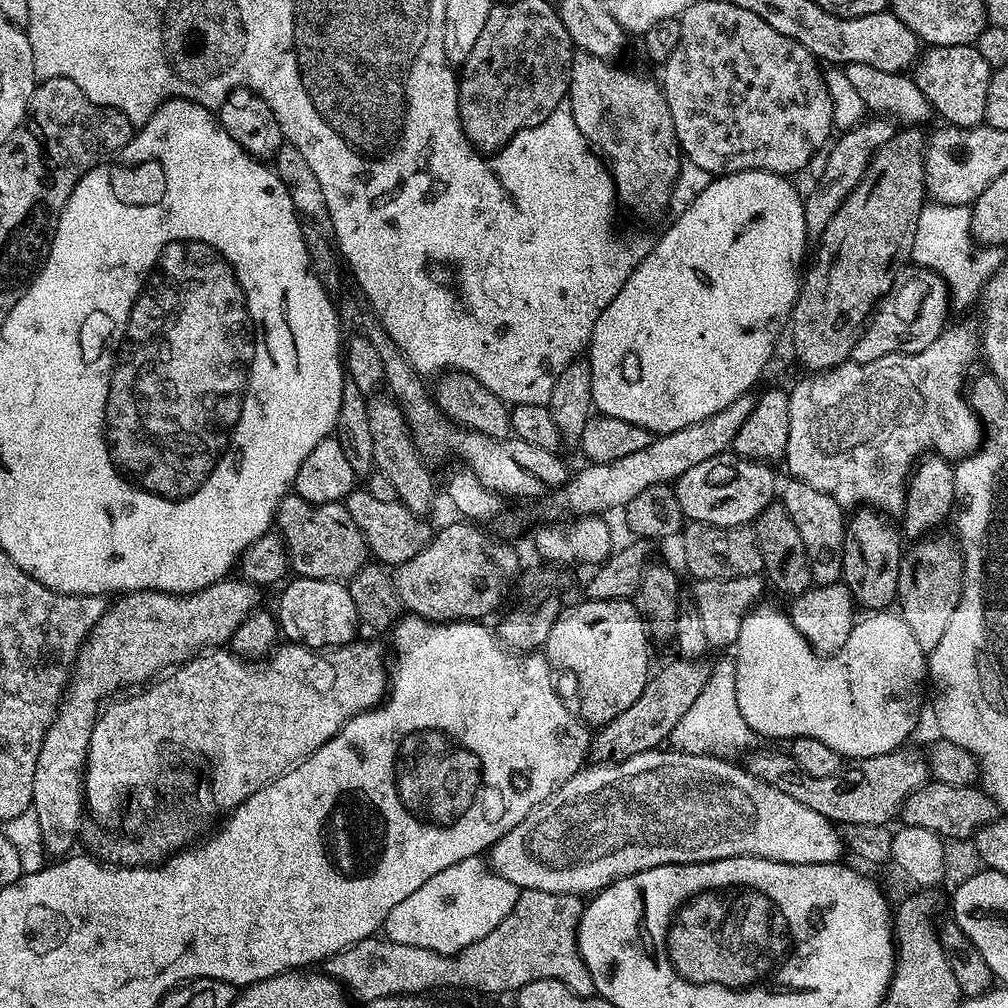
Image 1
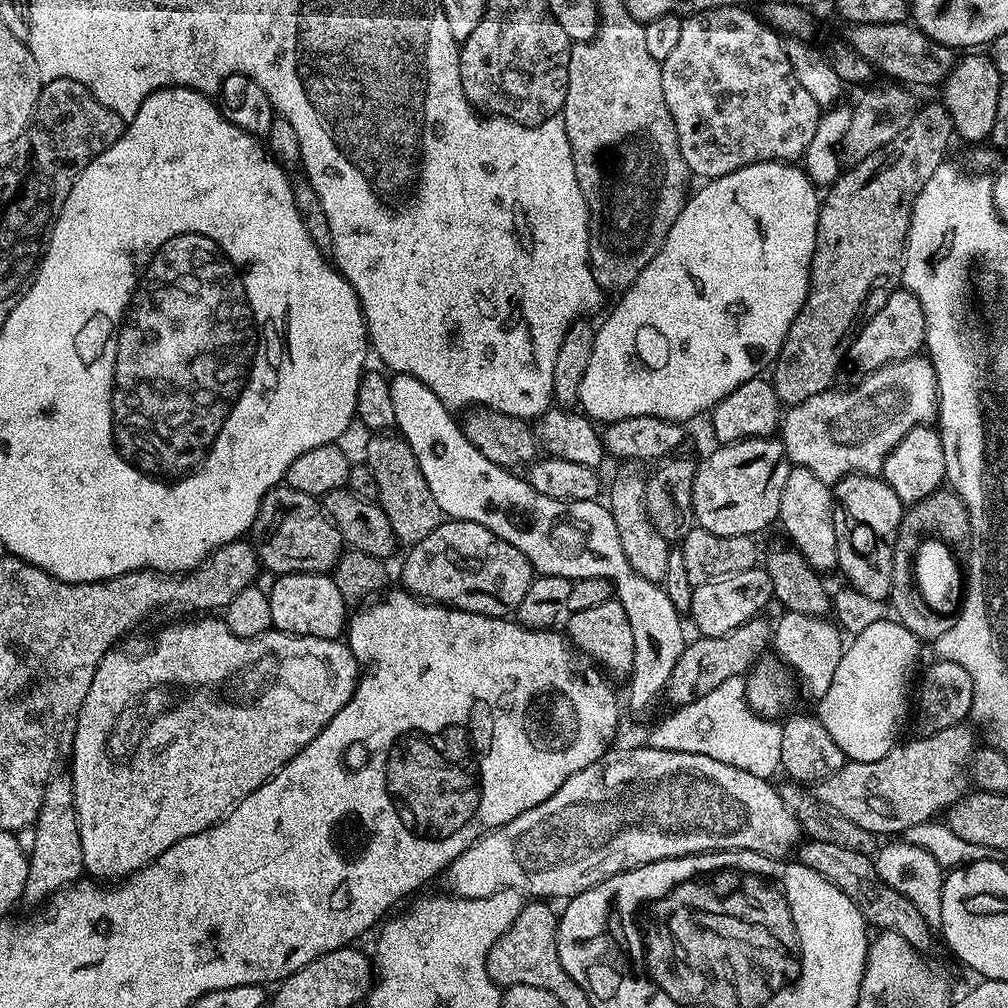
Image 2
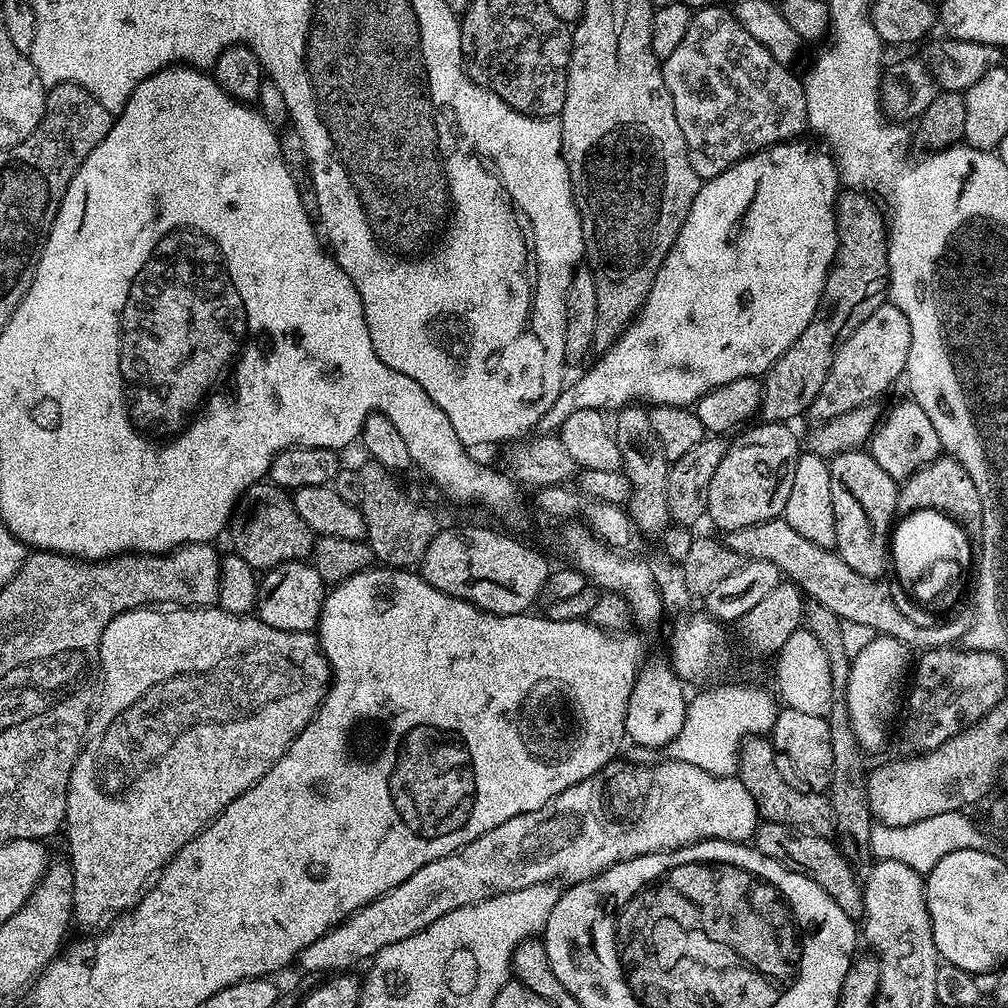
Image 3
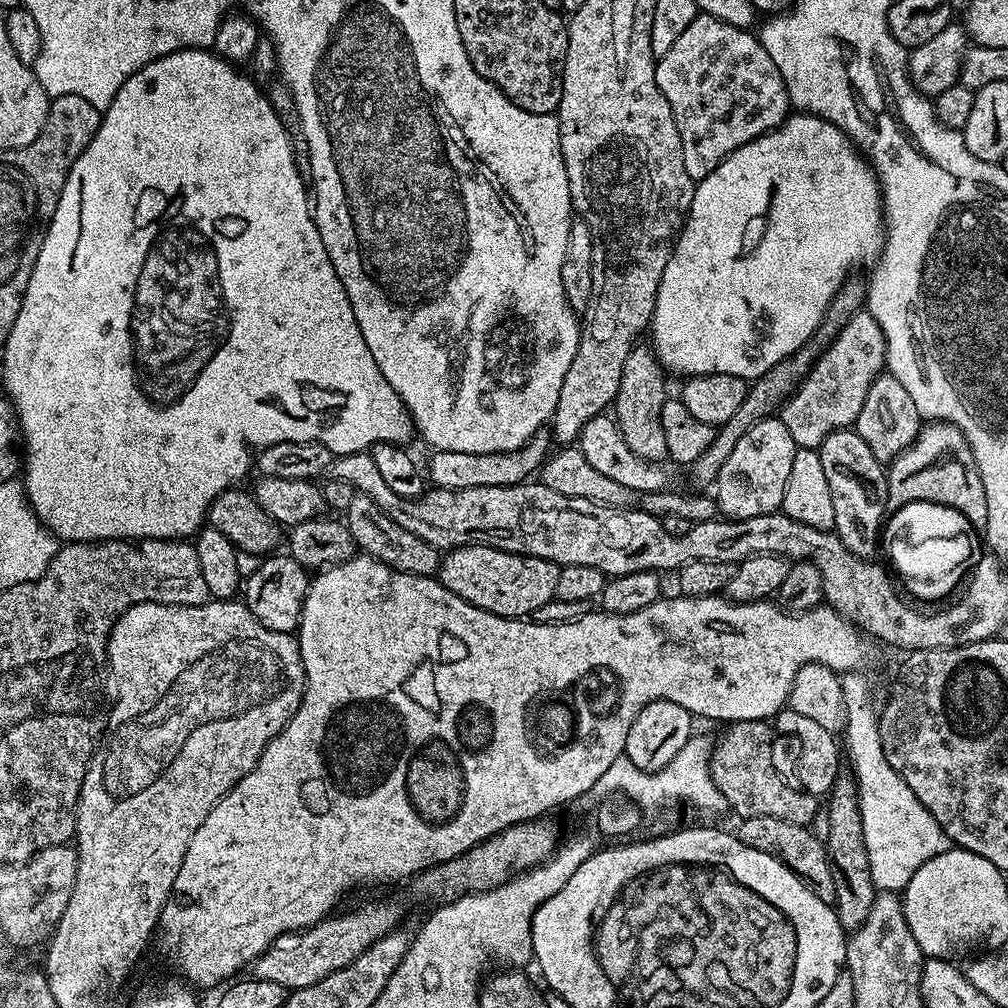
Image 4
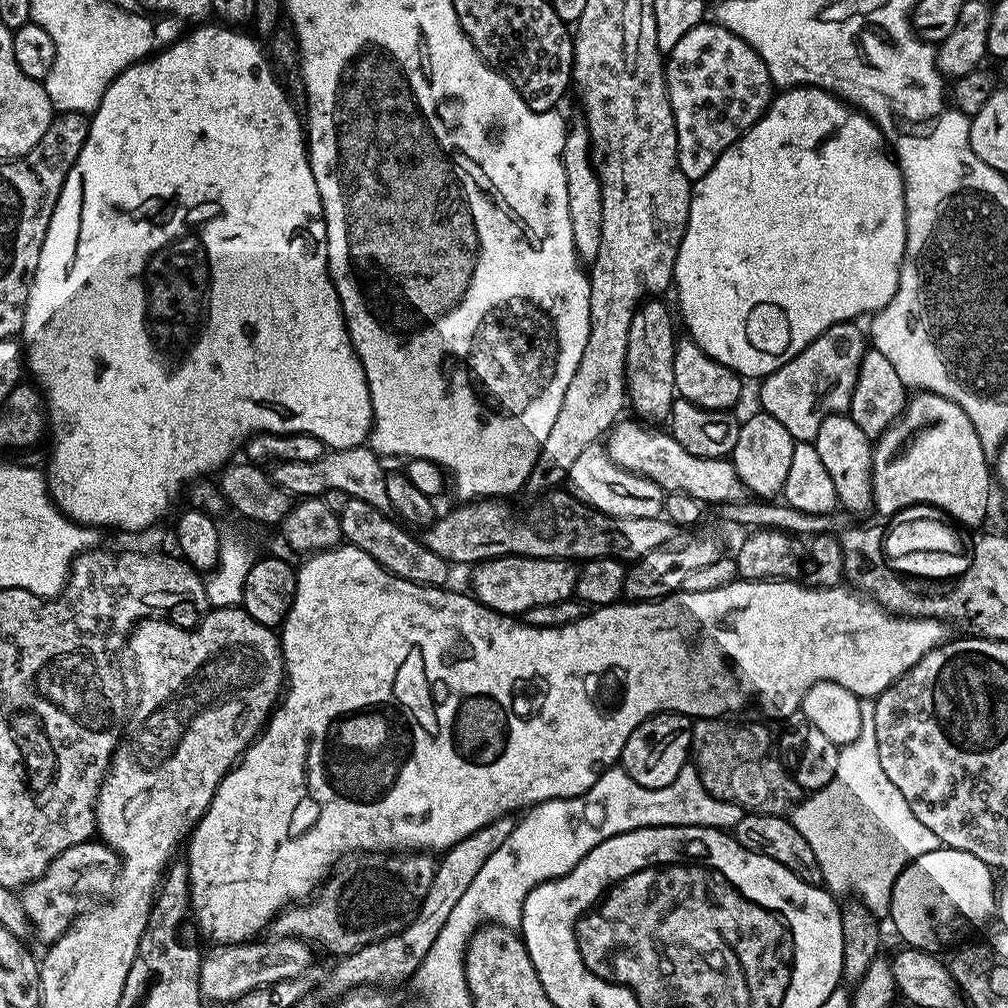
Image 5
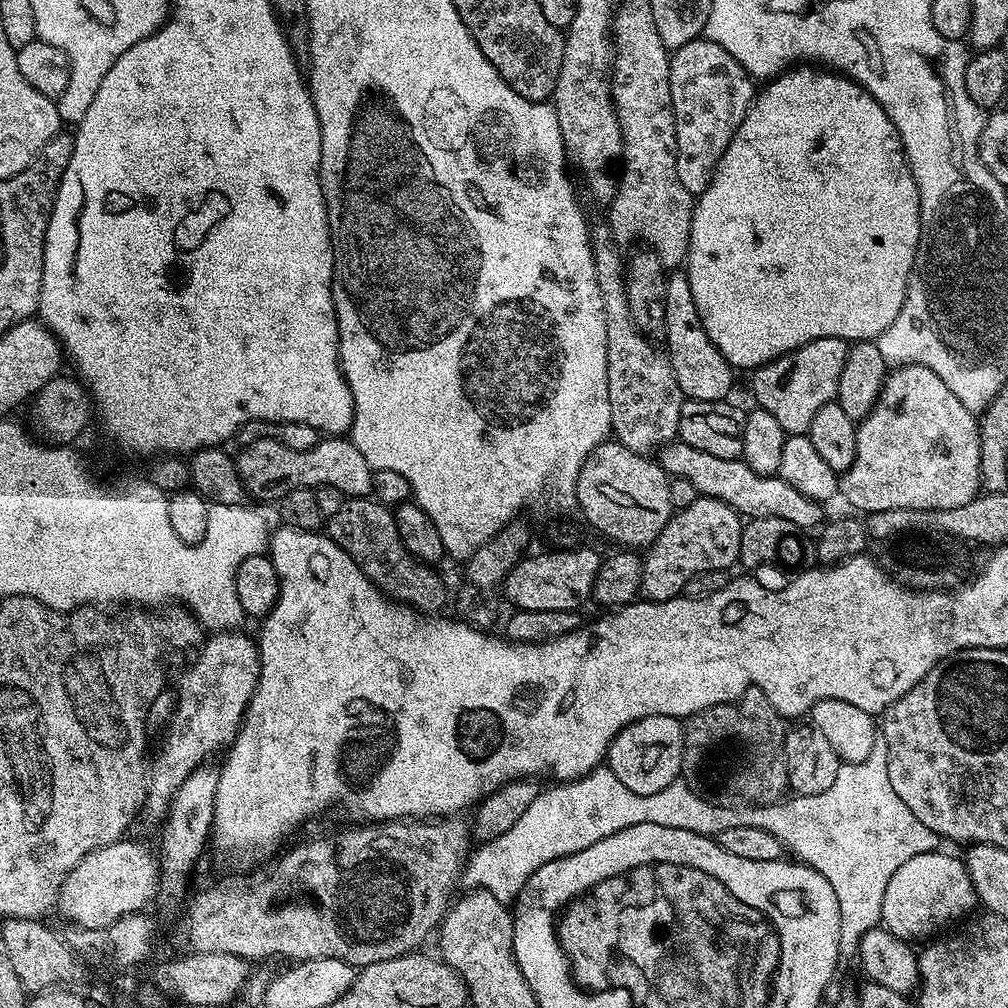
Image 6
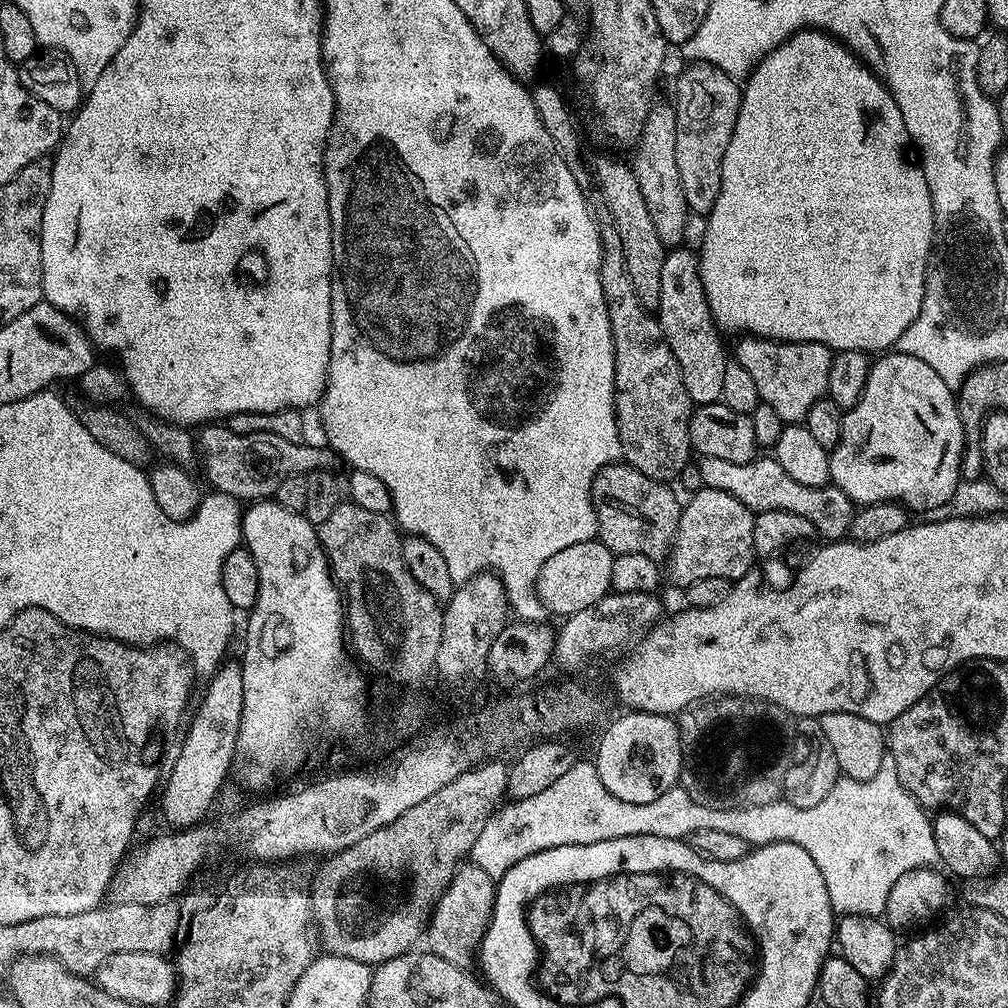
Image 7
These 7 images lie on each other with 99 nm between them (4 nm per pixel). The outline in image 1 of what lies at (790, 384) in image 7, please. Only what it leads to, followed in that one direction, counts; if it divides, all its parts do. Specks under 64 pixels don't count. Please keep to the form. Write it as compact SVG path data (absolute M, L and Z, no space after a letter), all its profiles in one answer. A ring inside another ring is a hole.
M906 266L896 275L892 289L877 304L864 333L854 346L851 359L855 363L865 364L874 362L874 358L882 358L887 352L926 350L930 342L943 334L949 323L948 312L950 313L950 297L947 282L928 268Z

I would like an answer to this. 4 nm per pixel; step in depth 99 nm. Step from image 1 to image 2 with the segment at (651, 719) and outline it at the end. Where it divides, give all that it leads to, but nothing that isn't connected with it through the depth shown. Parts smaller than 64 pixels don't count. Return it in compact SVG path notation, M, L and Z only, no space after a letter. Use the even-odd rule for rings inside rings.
M757 618L750 622L742 622L738 630L725 636L701 636L696 640L689 639L685 643L678 662L674 662L674 671L670 674L670 682L666 689L667 699L673 700L673 705L689 704L722 686L726 678L744 676L751 673L756 661L769 651L772 642L773 625L767 624L764 618Z

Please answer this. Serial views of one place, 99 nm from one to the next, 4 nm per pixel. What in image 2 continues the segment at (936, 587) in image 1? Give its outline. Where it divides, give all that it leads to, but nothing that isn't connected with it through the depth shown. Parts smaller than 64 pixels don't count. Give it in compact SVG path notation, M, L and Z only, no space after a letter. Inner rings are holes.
M941 490L922 498L922 502L911 505L905 511L900 523L900 533L896 536L894 546L894 566L892 567L892 594L890 608L895 619L910 634L914 634L921 642L935 642L939 636L950 630L953 621L949 617L938 614L926 606L926 602L916 590L914 583L914 557L920 547L922 538L935 538L944 541L953 552L967 554L972 551L972 527L970 514L959 496L951 490Z

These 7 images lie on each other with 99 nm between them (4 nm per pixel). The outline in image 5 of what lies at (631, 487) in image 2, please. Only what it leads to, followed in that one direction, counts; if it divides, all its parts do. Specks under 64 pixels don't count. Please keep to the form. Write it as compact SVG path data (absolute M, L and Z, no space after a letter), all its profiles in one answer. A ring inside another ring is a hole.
M648 298L637 308L626 342L626 400L630 408L637 412L635 415L644 422L667 421L672 403L678 399L674 386L674 350L678 333L672 325L673 309L671 312L662 301L660 298Z

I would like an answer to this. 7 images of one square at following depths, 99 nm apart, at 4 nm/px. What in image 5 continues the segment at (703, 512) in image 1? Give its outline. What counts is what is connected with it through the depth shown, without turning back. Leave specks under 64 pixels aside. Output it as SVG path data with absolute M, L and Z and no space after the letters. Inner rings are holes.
M756 410L748 421L745 419L741 423L738 443L734 445L730 459L734 470L738 472L738 478L753 497L776 498L783 493L786 473L790 471L790 461L796 444L790 430L786 430L786 426L778 422L778 418L770 418L770 414L763 410Z

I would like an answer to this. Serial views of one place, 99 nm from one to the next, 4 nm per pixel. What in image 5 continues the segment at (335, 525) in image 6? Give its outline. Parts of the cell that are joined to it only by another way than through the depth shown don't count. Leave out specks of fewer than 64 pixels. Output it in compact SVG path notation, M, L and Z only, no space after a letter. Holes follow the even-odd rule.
M349 499L346 502L346 510L338 513L340 518L340 535L345 541L358 550L366 550L374 562L378 562L387 572L394 573L398 578L406 578L410 582L429 584L435 588L447 585L448 561L442 559L434 550L424 545L423 539L411 536L411 531L405 530L391 515L382 513L374 506L370 506L361 500ZM392 520L393 521L392 521ZM396 524L397 525L396 525ZM400 528L401 529L400 529ZM408 531L408 532L403 532Z

